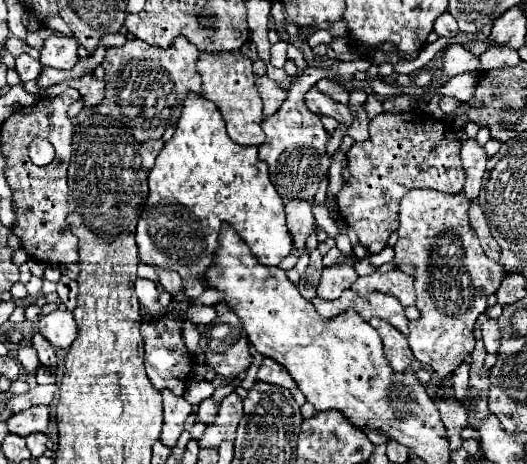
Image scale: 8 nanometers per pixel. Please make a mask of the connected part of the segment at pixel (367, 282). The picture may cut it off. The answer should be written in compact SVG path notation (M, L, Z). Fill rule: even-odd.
M393 269L389 273L379 273L375 271L373 275L367 275L367 277L359 277L351 289L357 293L357 295L369 295L373 291L381 291L381 293L389 293L393 297L397 297L405 307L407 305L415 305L415 287L413 287L413 277L399 271L399 269Z

